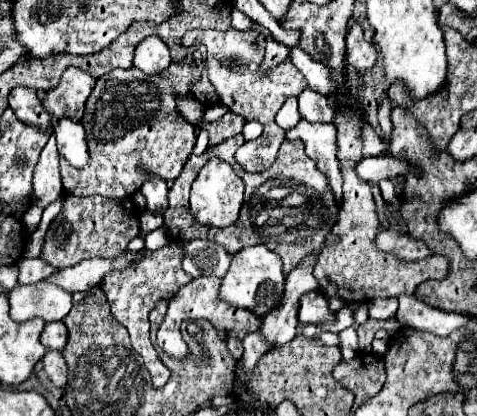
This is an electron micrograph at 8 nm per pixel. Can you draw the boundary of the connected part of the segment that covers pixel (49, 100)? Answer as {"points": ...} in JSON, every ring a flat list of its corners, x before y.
{"points":[[68,67,60,79,60,85,42,95,44,107,56,119,70,117,74,121,80,121,84,115,86,99,92,93,94,85,96,79,92,75,76,67]]}

